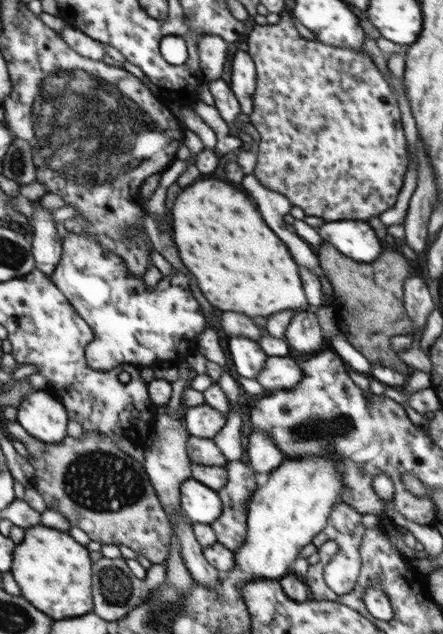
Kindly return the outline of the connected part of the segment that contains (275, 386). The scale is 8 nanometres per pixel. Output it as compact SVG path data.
M288 355L286 356L270 356L265 360L264 368L260 371L256 380L264 387L270 388L266 393L272 390L283 390L294 388L302 380L303 370L298 365L296 360L293 360Z

